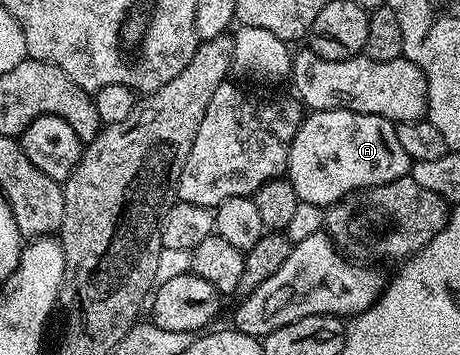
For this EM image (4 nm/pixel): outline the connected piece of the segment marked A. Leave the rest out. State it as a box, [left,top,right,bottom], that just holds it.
[286,109,412,207]

